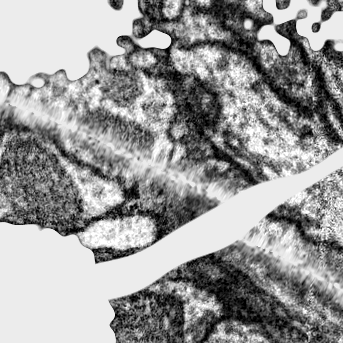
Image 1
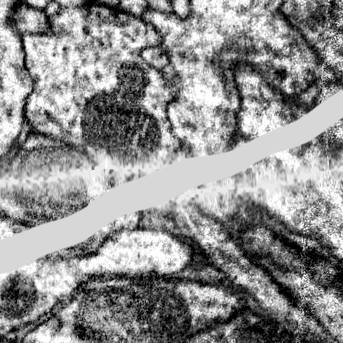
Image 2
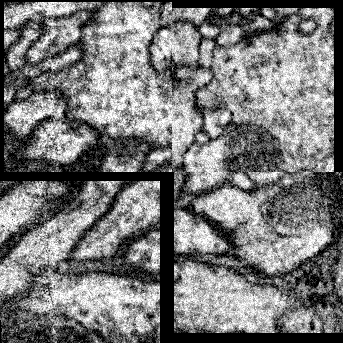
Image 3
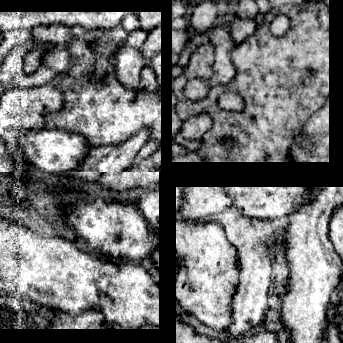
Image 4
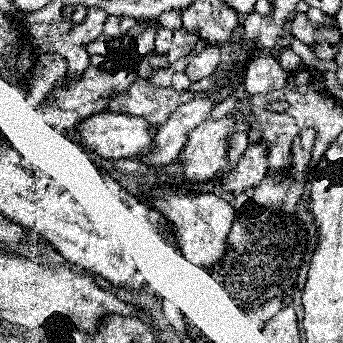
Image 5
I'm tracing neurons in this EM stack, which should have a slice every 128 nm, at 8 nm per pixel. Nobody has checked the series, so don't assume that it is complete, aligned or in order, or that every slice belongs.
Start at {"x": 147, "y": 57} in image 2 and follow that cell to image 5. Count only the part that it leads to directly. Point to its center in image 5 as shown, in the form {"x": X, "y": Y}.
{"x": 240, "y": 143}

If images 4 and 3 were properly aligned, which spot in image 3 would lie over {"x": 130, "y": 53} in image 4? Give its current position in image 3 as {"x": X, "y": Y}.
{"x": 159, "y": 41}

